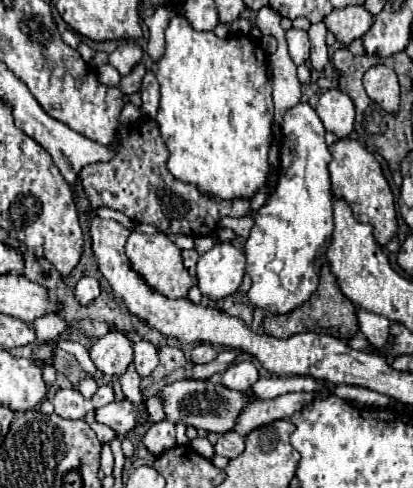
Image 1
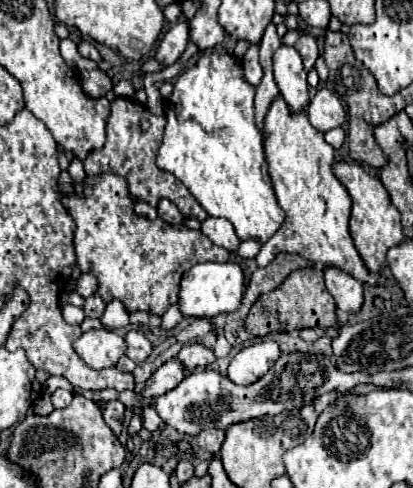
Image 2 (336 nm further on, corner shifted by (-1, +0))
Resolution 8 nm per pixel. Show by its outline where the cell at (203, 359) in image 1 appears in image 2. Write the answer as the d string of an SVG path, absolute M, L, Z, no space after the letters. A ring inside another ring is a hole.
M186 344L180 354L178 360L188 368L188 370L196 370L196 368L206 368L208 364L212 364L216 358L212 354L210 348L202 346L202 344Z

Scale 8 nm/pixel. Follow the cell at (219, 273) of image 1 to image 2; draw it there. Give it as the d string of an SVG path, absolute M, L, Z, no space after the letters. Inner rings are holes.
M202 262L186 270L180 282L178 306L184 316L192 318L214 318L222 312L234 312L240 306L244 292L244 272L236 262Z

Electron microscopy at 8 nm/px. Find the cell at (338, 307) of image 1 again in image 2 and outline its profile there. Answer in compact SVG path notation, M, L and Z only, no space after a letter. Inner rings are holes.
M308 266L292 272L280 288L262 294L250 308L244 322L246 330L254 336L266 336L270 332L294 332L304 328L334 328L336 326L336 302L326 290L324 270Z

